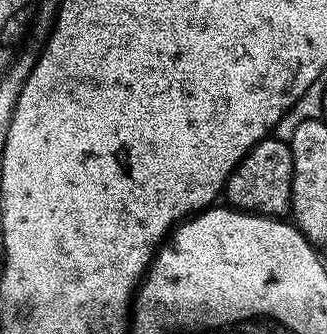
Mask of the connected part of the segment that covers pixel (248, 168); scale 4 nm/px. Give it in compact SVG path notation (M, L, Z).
M273 135L264 137L255 147L249 149L248 155L237 164L235 171L225 181L224 200L232 208L242 213L259 213L263 217L284 218L290 212L293 203L293 156L287 141L280 141Z

